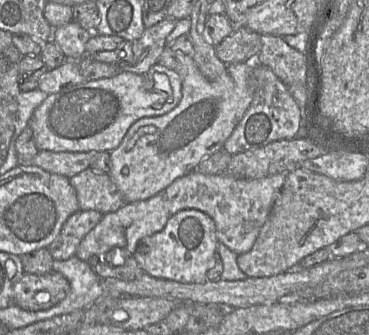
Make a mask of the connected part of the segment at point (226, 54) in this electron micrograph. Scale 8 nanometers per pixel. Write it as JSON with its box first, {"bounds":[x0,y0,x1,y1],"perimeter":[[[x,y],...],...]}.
{"bounds":[215,25,261,64],"perimeter":[[[244,25],[235,26],[232,34],[215,46],[217,57],[225,64],[255,61],[261,48],[261,35]]]}

